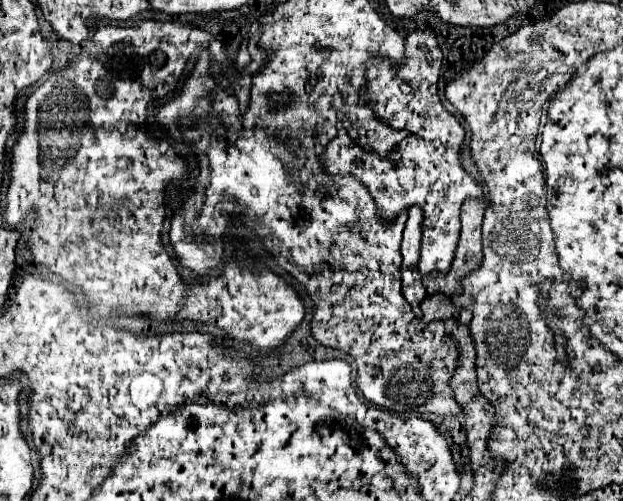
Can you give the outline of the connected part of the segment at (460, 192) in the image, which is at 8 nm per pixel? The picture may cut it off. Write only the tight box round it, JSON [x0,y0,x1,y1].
[320,24,484,276]

